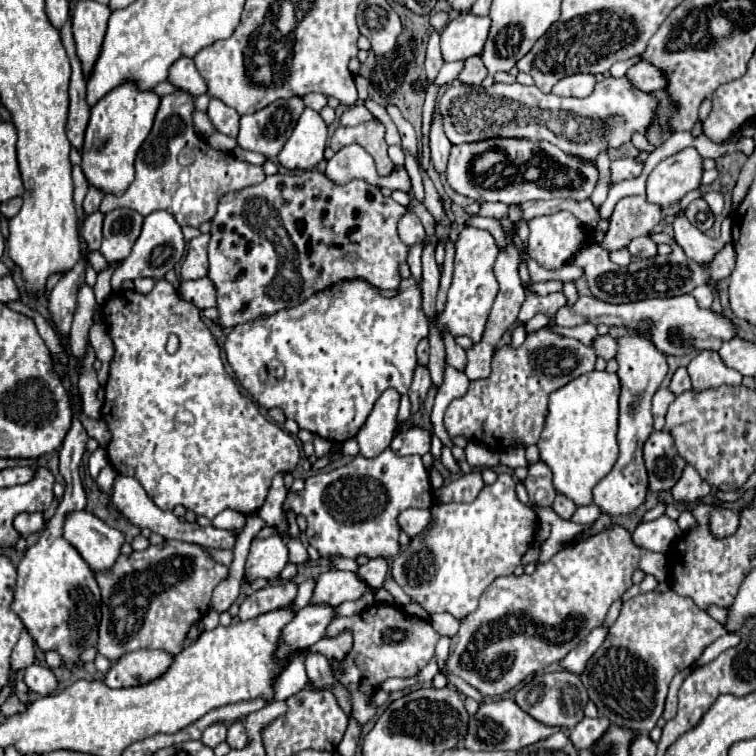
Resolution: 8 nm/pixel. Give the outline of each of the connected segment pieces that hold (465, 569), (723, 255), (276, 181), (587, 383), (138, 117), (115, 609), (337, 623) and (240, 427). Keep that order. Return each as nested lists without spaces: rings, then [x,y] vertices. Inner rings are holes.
[[[500,474],[498,480],[490,486],[484,486],[480,496],[470,504],[434,504],[430,512],[430,526],[422,534],[412,538],[410,546],[398,554],[390,570],[396,584],[428,614],[450,612],[456,618],[464,618],[478,608],[480,594],[498,576],[510,576],[514,568],[520,564],[520,558],[534,542],[538,518],[528,506],[524,506],[518,500],[516,482],[510,474]]]
[[[588,244],[578,254],[572,256],[570,264],[576,264],[586,272],[588,286],[596,298],[612,304],[622,304],[622,302],[636,302],[636,300],[658,298],[658,296],[662,298],[680,296],[680,294],[692,292],[700,284],[718,284],[722,278],[728,278],[730,272],[734,270],[734,248],[722,248],[722,252],[718,252],[710,264],[698,264],[686,258],[686,254],[680,248],[676,248],[668,256],[658,254],[654,258],[636,260],[622,270],[618,264],[610,260],[610,254],[602,246]]]
[[[298,170],[298,172],[288,172],[288,174],[278,172],[274,176],[266,176],[266,180],[256,184],[256,186],[250,186],[250,188],[222,196],[222,200],[218,204],[218,212],[212,218],[212,230],[210,230],[212,238],[208,244],[208,258],[210,258],[208,276],[214,280],[214,286],[218,288],[218,314],[220,314],[218,324],[232,328],[232,326],[256,320],[260,316],[272,316],[280,310],[294,308],[294,306],[302,304],[304,300],[308,300],[310,296],[330,288],[336,282],[344,282],[344,280],[362,278],[362,280],[366,280],[378,288],[398,288],[402,282],[400,264],[408,262],[408,252],[410,252],[410,248],[398,236],[398,222],[404,214],[408,214],[408,208],[398,204],[392,196],[384,198],[378,186],[372,186],[364,180],[350,180],[346,184],[336,184],[324,172],[316,172],[316,170]]]
[[[592,370],[550,394],[550,414],[546,416],[546,426],[538,440],[540,460],[552,470],[554,488],[576,506],[592,502],[592,488],[618,460],[618,394],[618,376],[606,370]]]
[[[124,82],[110,90],[96,106],[92,106],[90,124],[86,128],[82,148],[82,170],[88,182],[102,192],[114,192],[116,196],[126,190],[126,184],[134,180],[134,158],[142,146],[142,140],[150,134],[160,96],[154,90],[140,90],[136,82]]]
[[[166,540],[142,552],[132,552],[128,556],[122,554],[110,572],[94,572],[94,576],[102,590],[102,622],[96,648],[108,660],[116,662],[122,654],[140,648],[162,648],[166,652],[178,654],[182,650],[190,624],[194,624],[194,620],[202,618],[208,612],[212,590],[228,578],[228,566],[216,562],[210,552],[206,552],[198,544]]]
[[[374,604],[368,610],[352,616],[352,618],[336,618],[326,630],[326,636],[336,636],[342,630],[352,630],[354,648],[342,660],[344,670],[334,672],[334,676],[350,690],[352,694],[352,714],[360,724],[366,724],[376,708],[370,704],[372,692],[376,692],[386,678],[412,678],[420,668],[424,668],[434,656],[436,642],[440,634],[432,628],[426,618],[410,616],[408,612],[390,606],[390,604]]]
[[[158,280],[150,294],[140,294],[136,290],[126,290],[126,288],[112,290],[110,296],[106,298],[106,302],[102,304],[102,322],[108,330],[108,336],[114,342],[114,356],[110,360],[108,380],[104,386],[106,388],[106,400],[102,406],[102,420],[106,420],[106,424],[110,426],[110,432],[112,432],[112,442],[108,444],[106,452],[108,452],[110,464],[116,468],[116,472],[134,476],[144,486],[146,494],[154,500],[154,504],[162,510],[174,510],[174,506],[184,506],[184,508],[192,510],[194,514],[204,514],[208,518],[214,518],[216,514],[220,514],[226,508],[234,508],[242,514],[250,514],[256,508],[260,508],[264,504],[264,498],[268,494],[272,478],[280,472],[292,472],[300,460],[300,450],[298,450],[298,446],[290,434],[282,432],[276,424],[268,422],[258,412],[256,404],[250,398],[240,394],[238,384],[232,380],[232,376],[226,372],[226,368],[222,364],[218,342],[214,340],[208,326],[200,318],[200,310],[194,304],[186,302],[168,280]],[[170,334],[176,334],[180,338],[180,346],[178,346],[176,354],[166,352],[166,342],[168,342]]]

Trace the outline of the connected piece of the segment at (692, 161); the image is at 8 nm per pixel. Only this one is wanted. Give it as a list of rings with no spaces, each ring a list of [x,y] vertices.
[[[684,148],[664,158],[648,176],[646,194],[660,208],[682,200],[702,184],[702,156],[696,148]]]

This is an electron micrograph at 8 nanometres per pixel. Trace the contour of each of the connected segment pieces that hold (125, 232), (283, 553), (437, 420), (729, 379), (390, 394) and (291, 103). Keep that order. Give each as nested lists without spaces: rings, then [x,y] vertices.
[[[118,208],[108,212],[104,218],[104,240],[100,246],[102,256],[108,262],[124,260],[140,236],[142,224],[144,216],[136,210]]]
[[[280,536],[252,540],[246,562],[246,576],[250,580],[254,578],[276,580],[286,564],[288,564],[288,546]]]
[[[446,364],[446,370],[444,370],[444,382],[442,386],[438,388],[438,394],[436,394],[436,402],[434,402],[434,410],[432,410],[432,430],[434,434],[442,440],[444,446],[452,448],[454,442],[452,438],[448,436],[446,428],[444,428],[444,412],[448,408],[448,404],[458,398],[458,396],[464,396],[466,388],[468,388],[468,378],[462,370]]]
[[[700,352],[690,364],[688,374],[692,380],[694,392],[704,392],[720,386],[740,386],[742,374],[728,368],[718,352]]]
[[[394,388],[384,390],[384,394],[376,400],[374,410],[356,434],[362,456],[374,458],[378,452],[382,452],[382,448],[390,446],[398,426],[398,404],[400,394]]]
[[[288,98],[276,100],[274,104],[254,114],[242,116],[238,146],[244,150],[260,152],[266,158],[276,158],[290,138],[290,132],[294,130],[294,124],[298,122],[298,116],[304,108],[306,106],[302,98]]]

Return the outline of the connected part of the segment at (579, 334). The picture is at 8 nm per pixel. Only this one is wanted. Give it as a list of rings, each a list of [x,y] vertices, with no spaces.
[[[584,322],[584,324],[580,324],[580,326],[574,326],[574,328],[560,328],[560,326],[554,326],[552,328],[554,332],[558,332],[558,334],[564,334],[564,336],[575,338],[586,344],[587,346],[592,346],[592,340],[596,338],[596,326],[594,324],[590,324],[590,322]]]

